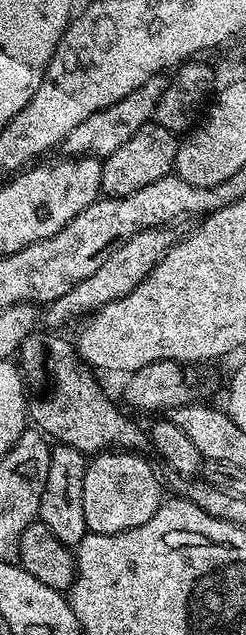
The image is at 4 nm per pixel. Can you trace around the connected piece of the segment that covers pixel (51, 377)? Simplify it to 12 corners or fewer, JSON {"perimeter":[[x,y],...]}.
{"perimeter":[[63,335],[29,395],[34,428],[84,455],[152,448]]}

